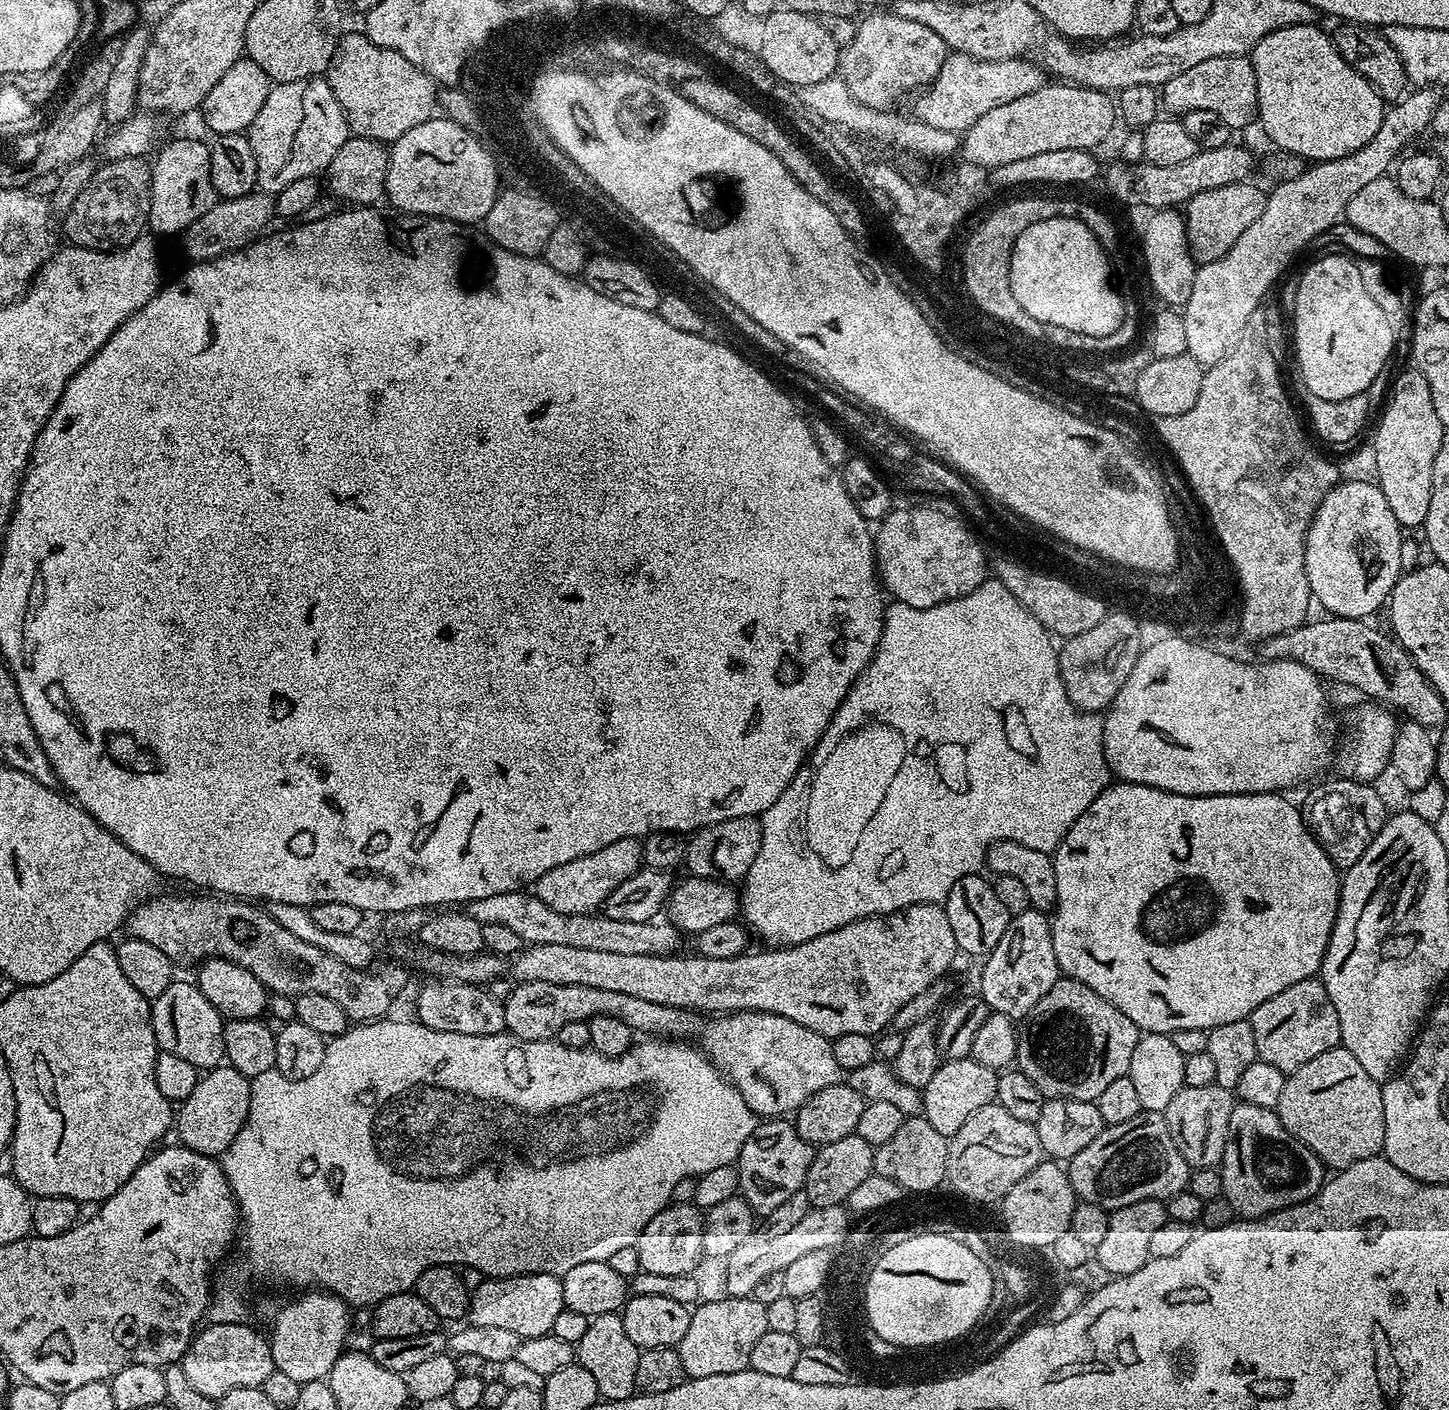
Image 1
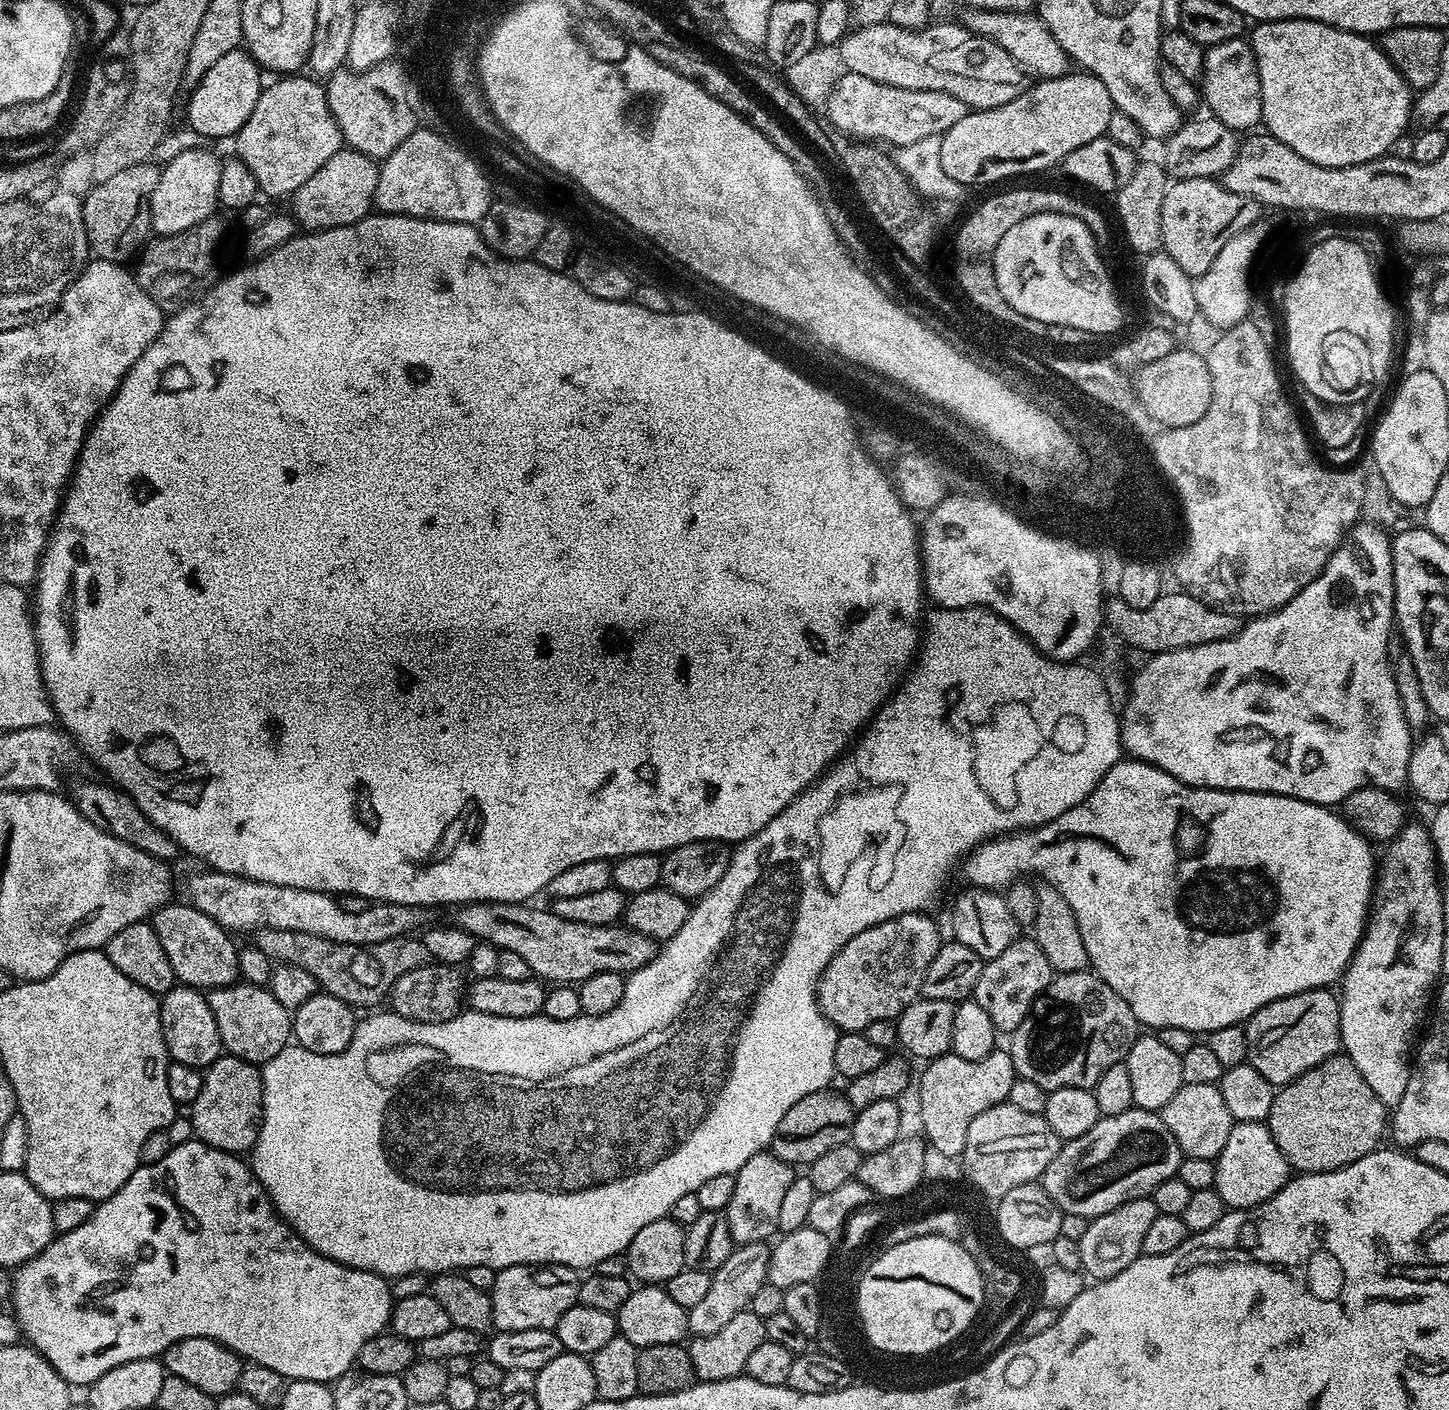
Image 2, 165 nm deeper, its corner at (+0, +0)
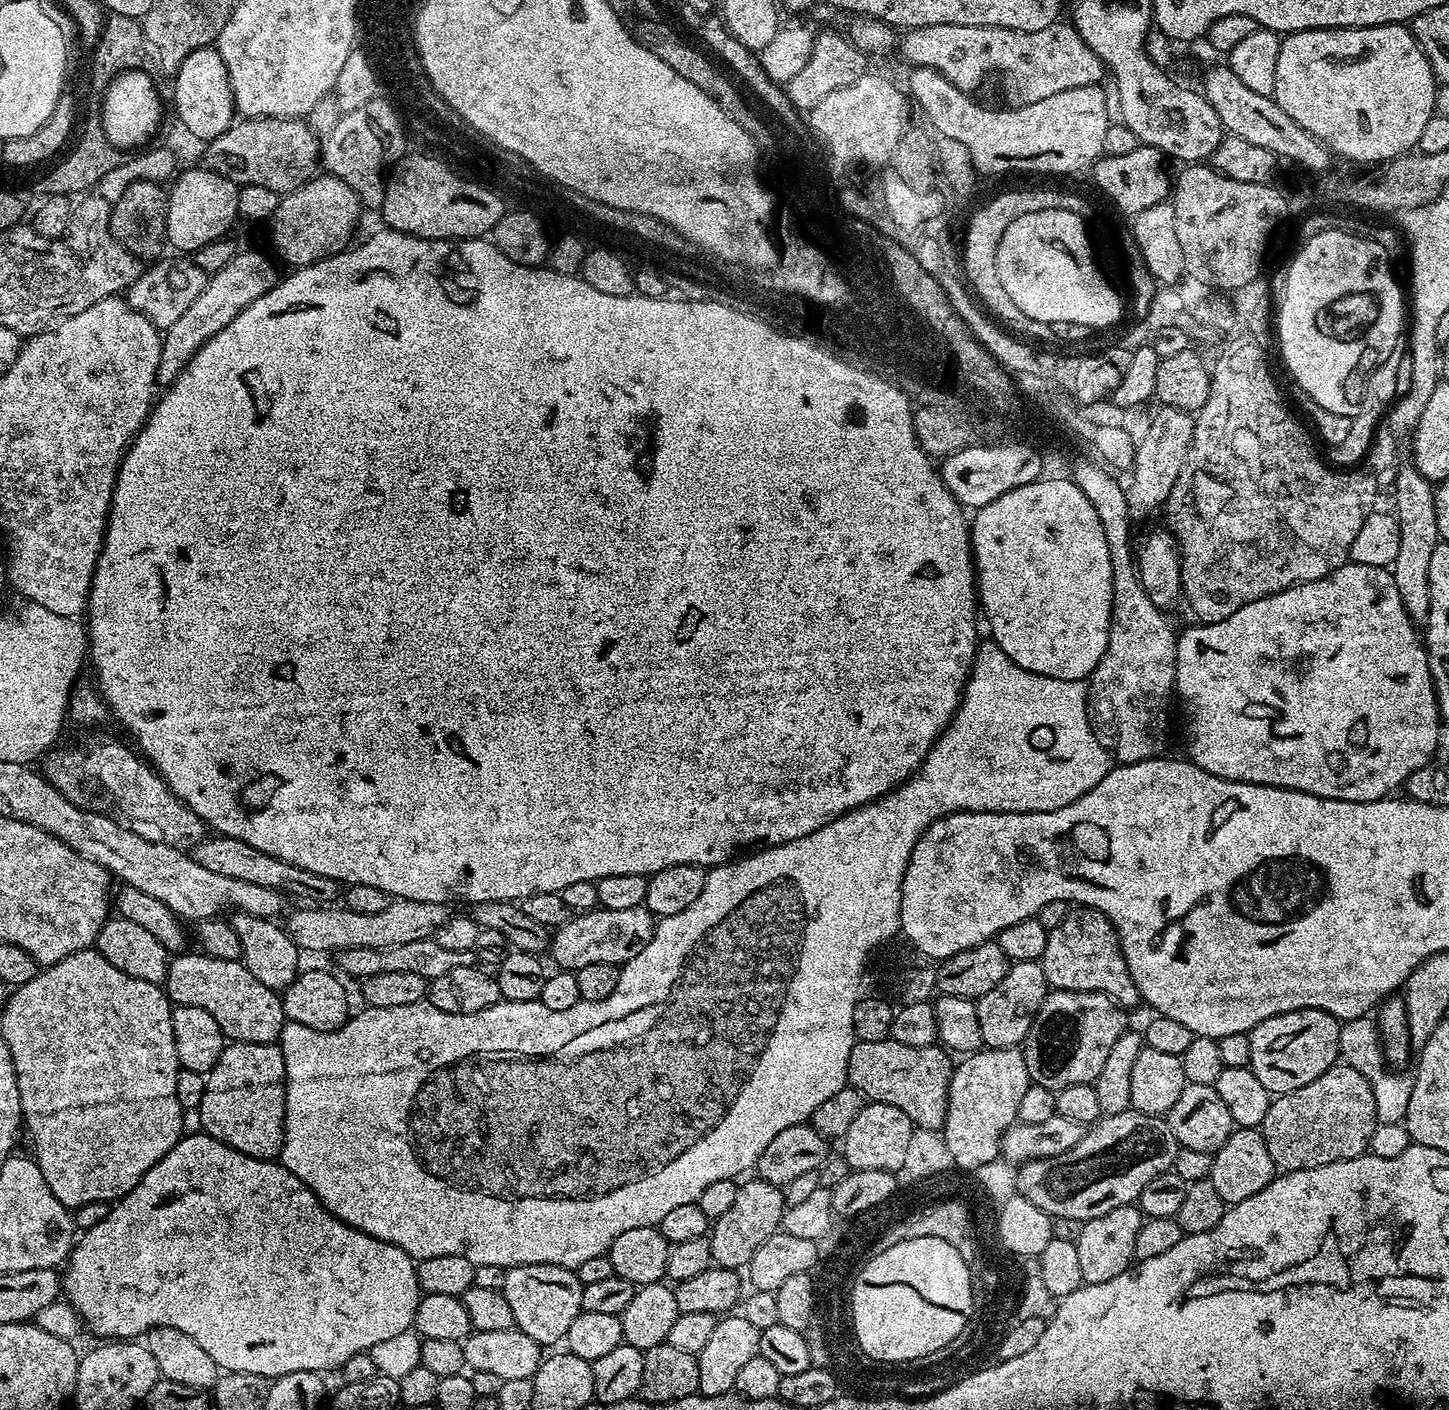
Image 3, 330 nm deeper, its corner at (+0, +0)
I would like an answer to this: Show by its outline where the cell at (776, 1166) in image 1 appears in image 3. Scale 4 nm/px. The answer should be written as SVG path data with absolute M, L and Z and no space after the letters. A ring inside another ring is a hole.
M751 1178L738 1187L738 1194L730 1210L722 1218L714 1221L710 1228L712 1263L717 1268L747 1269L750 1258L758 1251L758 1246L770 1238L770 1234L781 1231L780 1223L784 1217L784 1188L768 1180Z

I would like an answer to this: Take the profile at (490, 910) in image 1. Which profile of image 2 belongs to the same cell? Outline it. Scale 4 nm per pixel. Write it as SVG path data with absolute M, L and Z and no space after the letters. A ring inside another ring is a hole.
M200 871L204 872L196 872L188 880L187 903L202 910L202 914L214 918L214 922L218 922L232 934L252 934L261 928L273 928L318 934L318 938L330 938L330 942L377 944L415 933L415 928L423 929L429 923L427 920L430 912L426 908L372 902L366 910L349 914L347 910L342 910L335 895L326 892L298 890L294 886L274 886L270 882L258 882L225 872Z

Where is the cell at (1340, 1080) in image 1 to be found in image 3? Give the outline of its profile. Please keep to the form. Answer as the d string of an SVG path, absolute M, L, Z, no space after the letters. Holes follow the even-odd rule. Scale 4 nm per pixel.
M1337 1062L1326 1074L1318 1074L1314 1082L1306 1082L1306 1086L1298 1086L1298 1090L1279 1093L1266 1110L1262 1131L1270 1158L1281 1173L1286 1173L1365 1155L1377 1127L1370 1082L1354 1070L1354 1066Z

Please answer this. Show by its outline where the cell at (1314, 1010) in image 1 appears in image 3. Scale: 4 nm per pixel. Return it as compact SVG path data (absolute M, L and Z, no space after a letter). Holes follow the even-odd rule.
M1303 1008L1258 1022L1248 1033L1252 1073L1273 1094L1298 1090L1306 1082L1314 1082L1318 1074L1326 1074L1341 1059L1340 1025L1327 1008Z

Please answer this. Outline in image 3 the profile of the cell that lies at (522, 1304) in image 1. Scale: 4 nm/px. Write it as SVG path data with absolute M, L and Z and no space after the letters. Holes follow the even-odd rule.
M520 1264L516 1268L510 1268L504 1274L503 1294L510 1310L514 1313L514 1325L522 1334L530 1334L534 1342L541 1346L556 1344L567 1337L574 1318L582 1311L582 1290L584 1285L576 1277L575 1271L563 1268L557 1264Z

